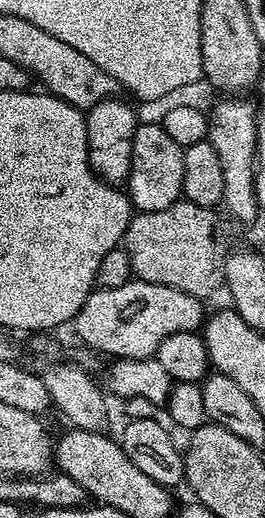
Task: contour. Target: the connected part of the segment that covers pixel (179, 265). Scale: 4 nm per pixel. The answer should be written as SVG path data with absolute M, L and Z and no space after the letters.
M179 200L162 210L134 213L125 229L123 249L131 262L133 278L156 286L179 288L202 300L224 287L227 250L217 239L217 218L208 206Z

